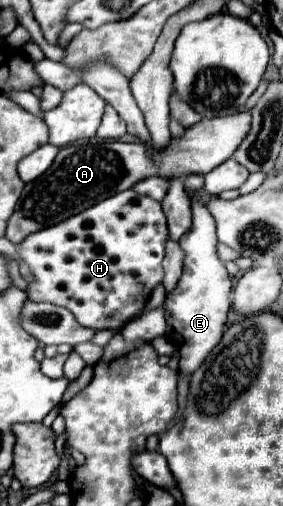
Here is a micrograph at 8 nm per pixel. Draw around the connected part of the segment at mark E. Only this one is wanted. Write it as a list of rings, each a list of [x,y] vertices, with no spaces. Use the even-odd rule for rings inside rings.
[[[192,203],[194,221],[190,231],[180,239],[180,247],[184,251],[182,277],[178,287],[164,301],[164,317],[168,323],[168,331],[176,331],[176,345],[180,347],[180,371],[190,375],[194,373],[204,359],[212,353],[212,349],[220,343],[228,311],[230,311],[230,293],[232,279],[224,267],[224,263],[216,255],[216,225],[212,223],[212,215],[200,207],[200,203]]]

